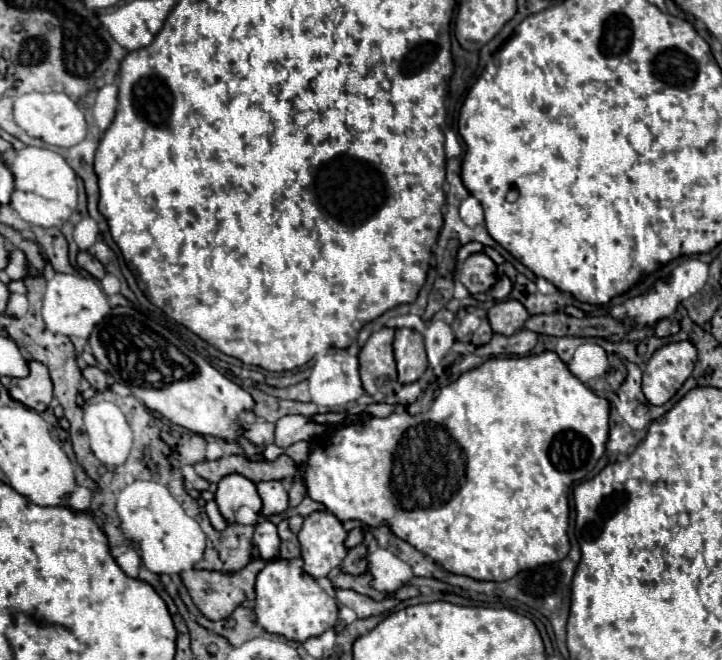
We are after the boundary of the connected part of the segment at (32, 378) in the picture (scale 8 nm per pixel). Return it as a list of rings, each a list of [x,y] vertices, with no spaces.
[[[29,360],[29,376],[13,378],[9,384],[9,396],[31,410],[43,412],[53,398],[53,386],[47,366],[39,364],[37,360]]]

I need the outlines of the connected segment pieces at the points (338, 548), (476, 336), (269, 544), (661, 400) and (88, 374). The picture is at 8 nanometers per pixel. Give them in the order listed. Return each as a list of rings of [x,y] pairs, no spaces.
[[[313,512],[305,518],[303,522],[303,528],[299,530],[299,542],[301,542],[301,556],[305,560],[305,566],[303,570],[313,576],[313,578],[325,578],[329,576],[335,568],[341,566],[343,558],[347,556],[347,548],[343,546],[345,542],[345,528],[343,524],[339,522],[339,518],[331,512]]]
[[[483,320],[483,322],[481,322],[481,326],[473,332],[471,344],[473,344],[473,346],[485,346],[485,344],[489,344],[489,340],[491,340],[491,338],[493,338],[493,330],[491,330],[489,322],[487,322],[487,320]]]
[[[261,520],[255,526],[253,534],[253,544],[257,546],[259,554],[263,560],[275,560],[279,558],[279,536],[277,536],[277,526],[269,520]]]
[[[689,340],[659,348],[643,372],[643,394],[647,402],[661,406],[671,400],[683,382],[691,376],[695,360],[697,352]]]
[[[85,366],[85,368],[81,370],[81,374],[89,380],[89,384],[91,384],[95,390],[107,388],[107,376],[105,376],[97,366]]]

